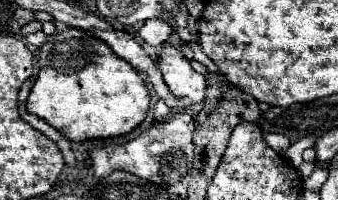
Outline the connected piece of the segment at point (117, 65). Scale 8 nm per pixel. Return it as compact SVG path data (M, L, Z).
M82 29L54 33L38 53L40 71L26 111L44 119L70 141L116 139L134 131L148 113L150 93L142 75L104 41Z

